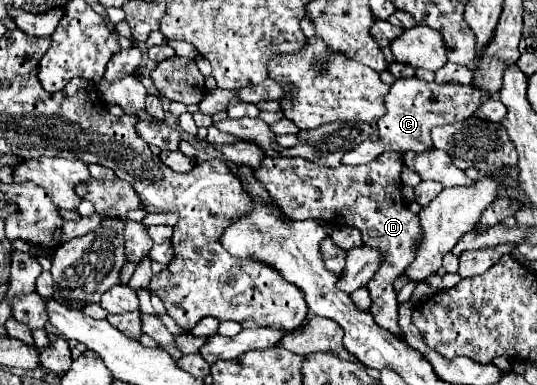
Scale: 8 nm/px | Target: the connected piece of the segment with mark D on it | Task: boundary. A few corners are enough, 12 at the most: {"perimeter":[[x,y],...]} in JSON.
{"perimeter":[[400,153],[316,167],[268,157],[254,177],[290,219],[354,227],[382,251],[366,285],[380,327],[416,259]]}

